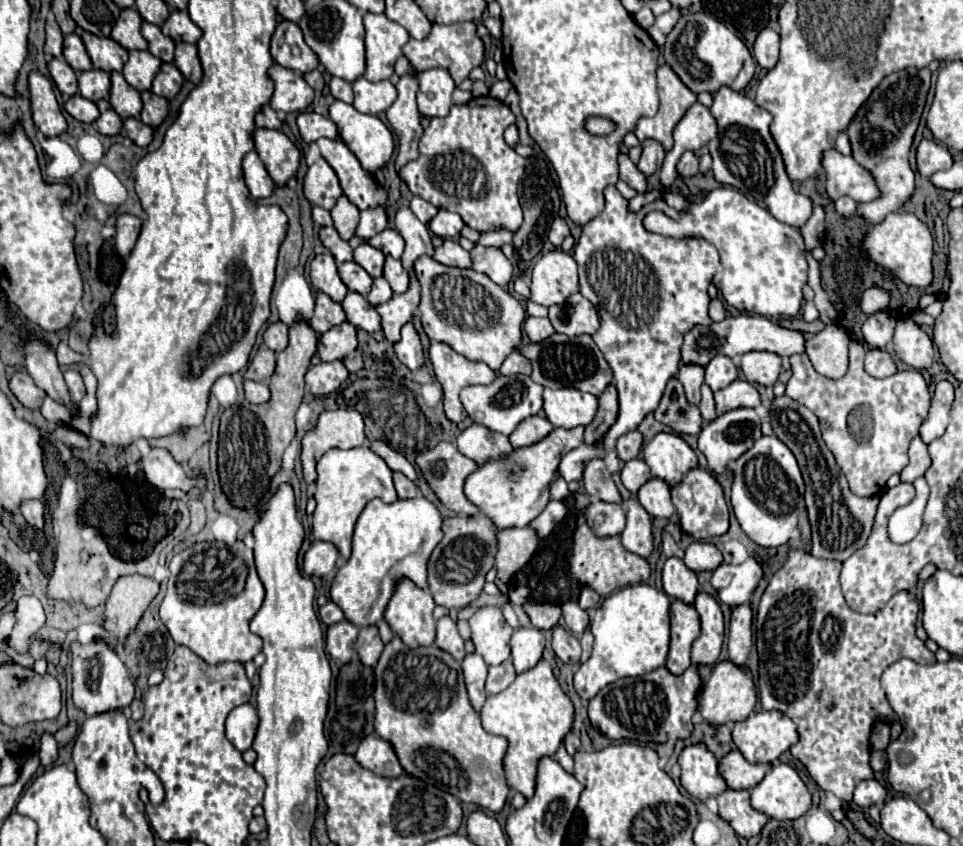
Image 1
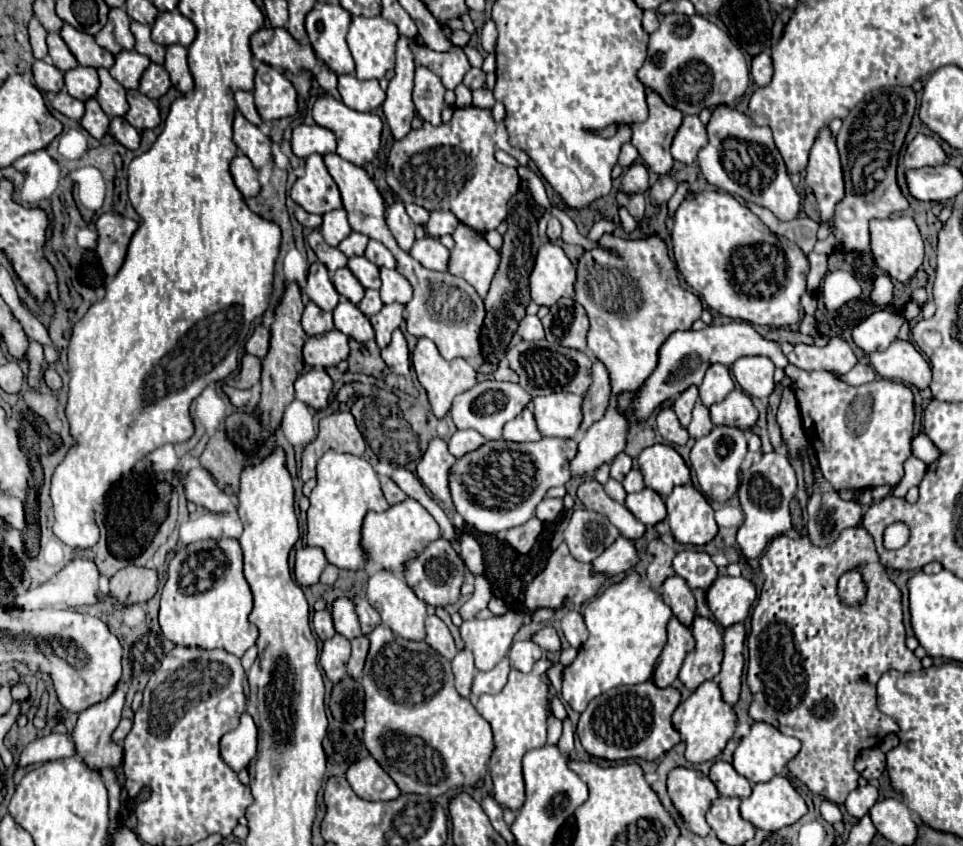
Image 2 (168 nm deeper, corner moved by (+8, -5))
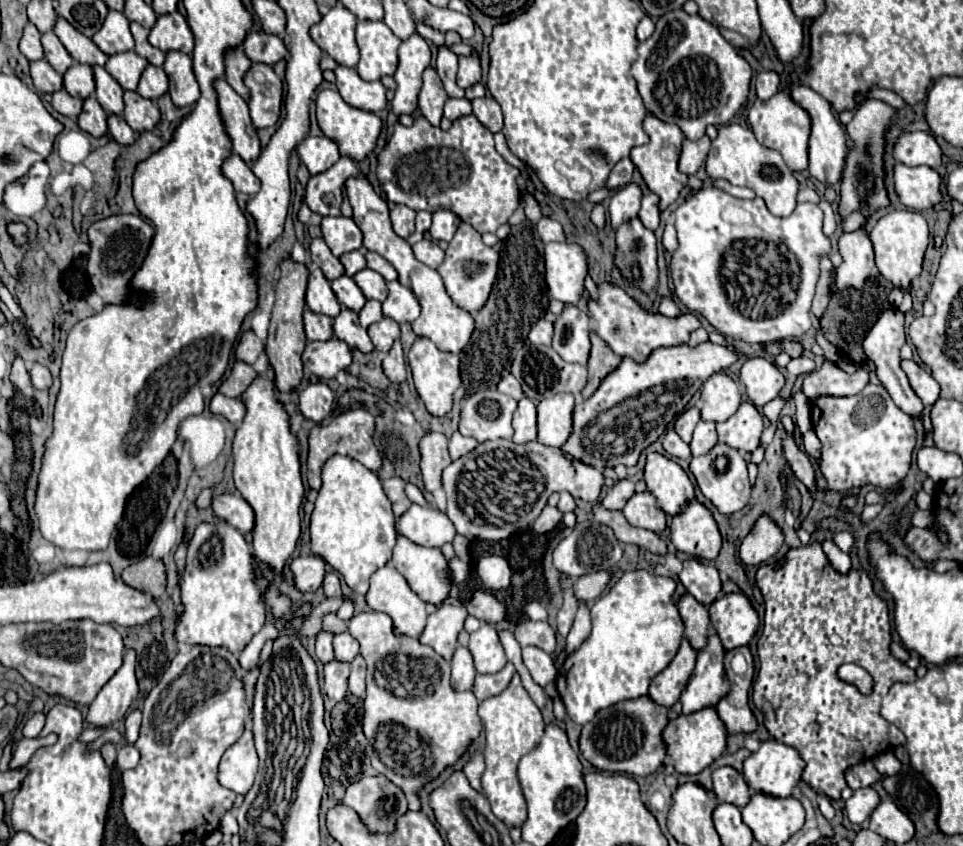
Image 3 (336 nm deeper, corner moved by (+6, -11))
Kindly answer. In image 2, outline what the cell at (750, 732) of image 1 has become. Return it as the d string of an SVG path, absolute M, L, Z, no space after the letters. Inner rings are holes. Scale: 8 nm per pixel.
M754 722L750 728L750 734L740 738L738 748L734 752L734 768L738 774L746 776L750 782L758 784L758 782L768 782L770 778L774 778L776 774L784 774L786 772L786 762L790 758L794 758L800 750L800 740L782 734L780 730L776 730L772 724L768 722Z

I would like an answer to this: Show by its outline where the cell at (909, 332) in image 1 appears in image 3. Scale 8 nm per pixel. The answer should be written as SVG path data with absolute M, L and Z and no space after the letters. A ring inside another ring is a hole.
M904 360L904 372L910 380L912 390L918 394L918 398L924 402L924 406L934 406L934 402L940 398L940 386L928 374L924 368L920 368L914 360Z

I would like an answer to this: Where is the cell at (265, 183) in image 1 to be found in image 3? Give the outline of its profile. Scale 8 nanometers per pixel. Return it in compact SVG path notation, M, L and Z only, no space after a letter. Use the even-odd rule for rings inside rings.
M234 152L230 154L228 160L224 160L222 174L234 184L236 192L244 192L248 196L254 196L258 192L258 188L260 188L258 178L250 170L250 166L238 154L234 154Z

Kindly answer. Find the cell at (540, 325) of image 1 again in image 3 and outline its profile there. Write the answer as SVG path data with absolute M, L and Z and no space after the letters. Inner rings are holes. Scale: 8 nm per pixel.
M538 320L536 326L528 334L528 340L532 344L546 344L546 346L550 346L552 336L554 336L554 324L548 322L548 320Z

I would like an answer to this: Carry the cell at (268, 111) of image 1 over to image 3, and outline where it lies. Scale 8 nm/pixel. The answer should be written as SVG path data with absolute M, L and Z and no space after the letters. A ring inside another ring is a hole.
M228 48L224 52L224 72L226 72L226 82L244 98L248 100L248 88L244 86L244 74L250 68L250 60L246 58L246 54L242 52L242 48Z

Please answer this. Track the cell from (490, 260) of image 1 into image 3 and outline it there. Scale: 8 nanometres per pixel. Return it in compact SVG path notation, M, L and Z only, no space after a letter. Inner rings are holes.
M462 222L448 244L446 258L438 266L438 274L442 276L446 292L450 294L452 302L470 314L478 312L490 296L490 290L496 280L496 272L498 272L498 252L494 248L488 248L482 242L480 234L470 224Z

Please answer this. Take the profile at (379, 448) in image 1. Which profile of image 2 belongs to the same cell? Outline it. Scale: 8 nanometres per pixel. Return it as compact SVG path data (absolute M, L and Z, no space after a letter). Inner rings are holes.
M394 468L392 480L402 488L402 492L406 492L406 496L418 500L418 502L434 516L434 520L436 520L436 522L440 524L440 528L444 530L444 538L448 538L448 540L454 544L454 548L456 548L456 546L458 546L458 540L456 540L454 526L450 524L450 520L448 520L448 516L444 514L444 510L426 494L426 490L424 490L424 486L420 484L420 480L418 480L412 472L408 472L406 468Z

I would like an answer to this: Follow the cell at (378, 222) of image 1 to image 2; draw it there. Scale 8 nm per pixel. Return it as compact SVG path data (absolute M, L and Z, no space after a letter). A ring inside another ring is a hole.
M352 232L348 238L344 238L340 242L338 248L350 258L350 256L362 256L366 250L366 244L368 244L368 236L364 236L360 232Z

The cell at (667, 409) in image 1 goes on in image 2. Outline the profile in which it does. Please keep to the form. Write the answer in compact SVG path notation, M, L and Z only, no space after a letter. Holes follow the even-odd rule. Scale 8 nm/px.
M662 408L656 416L656 424L658 424L658 432L664 440L668 440L672 444L680 444L680 446L684 446L688 442L688 430L684 426L680 426L680 420L676 418L672 408Z

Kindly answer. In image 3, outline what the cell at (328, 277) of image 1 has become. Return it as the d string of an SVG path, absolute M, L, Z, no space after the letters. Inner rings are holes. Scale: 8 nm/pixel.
M310 266L310 280L308 280L308 290L306 290L306 304L312 312L316 314L326 314L330 318L338 316L340 304L330 288L330 282L322 274L318 266Z

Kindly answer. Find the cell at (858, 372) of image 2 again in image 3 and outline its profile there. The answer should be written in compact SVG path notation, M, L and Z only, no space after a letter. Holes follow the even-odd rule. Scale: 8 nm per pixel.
M826 360L816 372L804 376L802 392L808 400L818 396L856 396L868 384L868 370L858 368L854 374L840 370L834 362Z

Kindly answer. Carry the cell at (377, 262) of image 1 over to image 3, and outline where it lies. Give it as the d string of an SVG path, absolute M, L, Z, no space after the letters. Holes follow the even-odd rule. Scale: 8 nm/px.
M364 268L364 270L360 270L360 272L354 276L354 280L356 280L356 284L360 286L360 290L364 292L364 296L366 296L368 300L374 298L374 300L378 300L378 302L384 302L384 300L388 298L386 280L384 280L378 272L374 272L374 270L370 270L370 268Z

